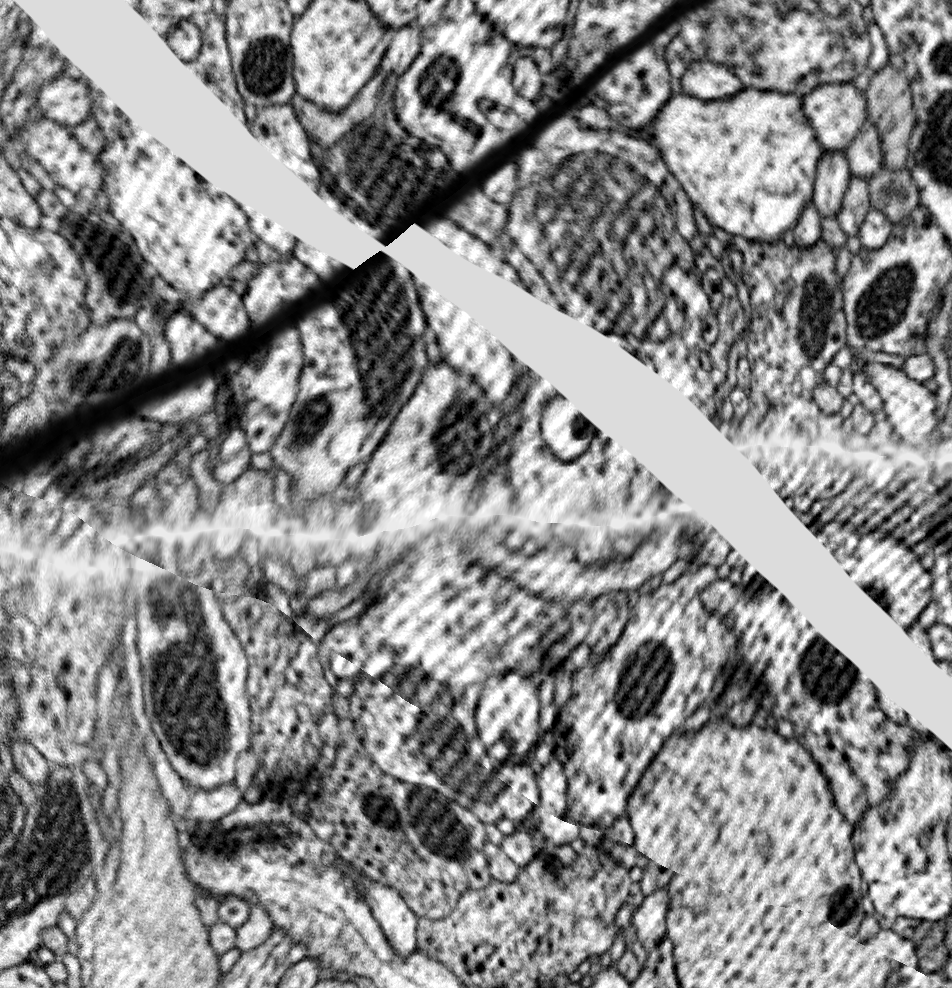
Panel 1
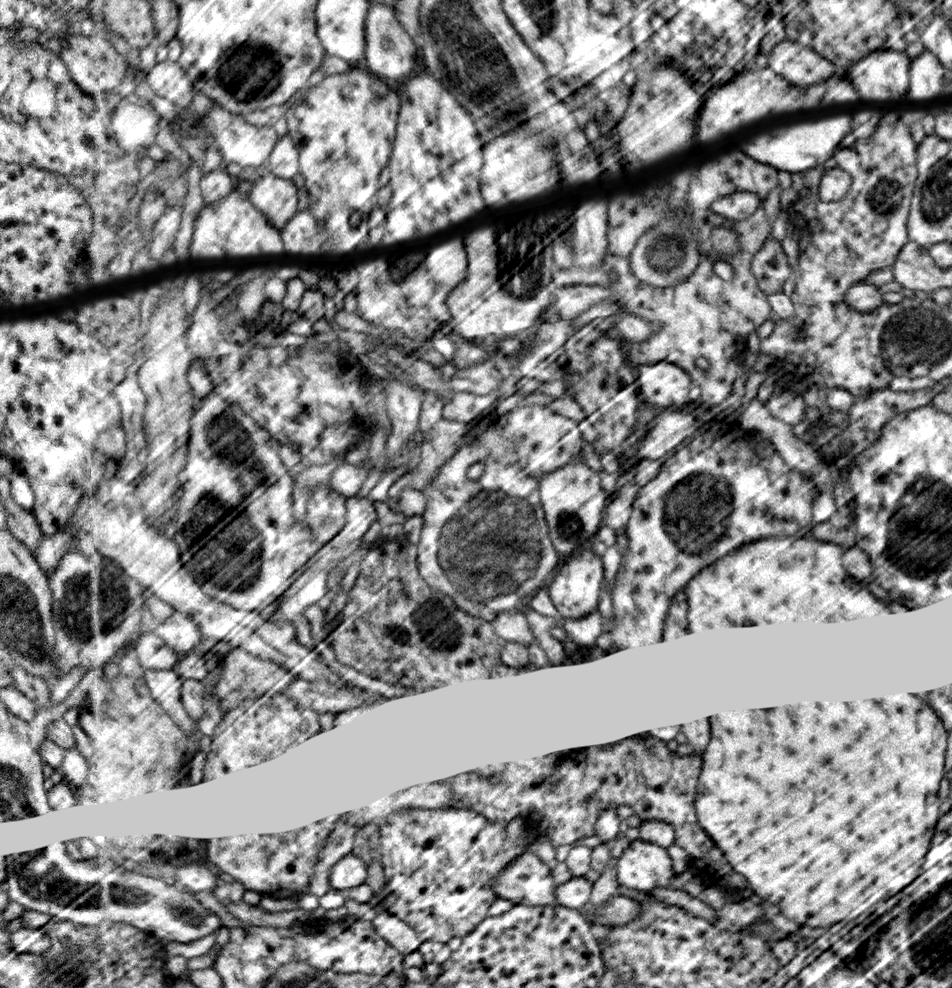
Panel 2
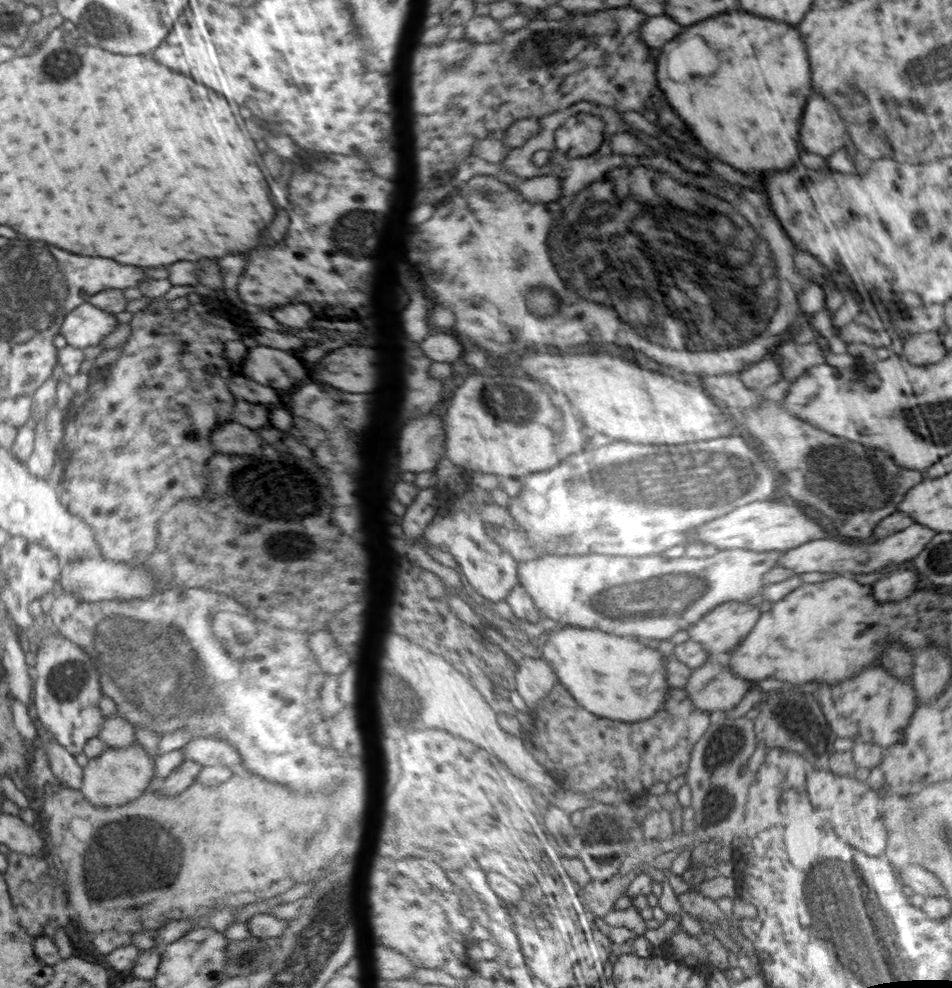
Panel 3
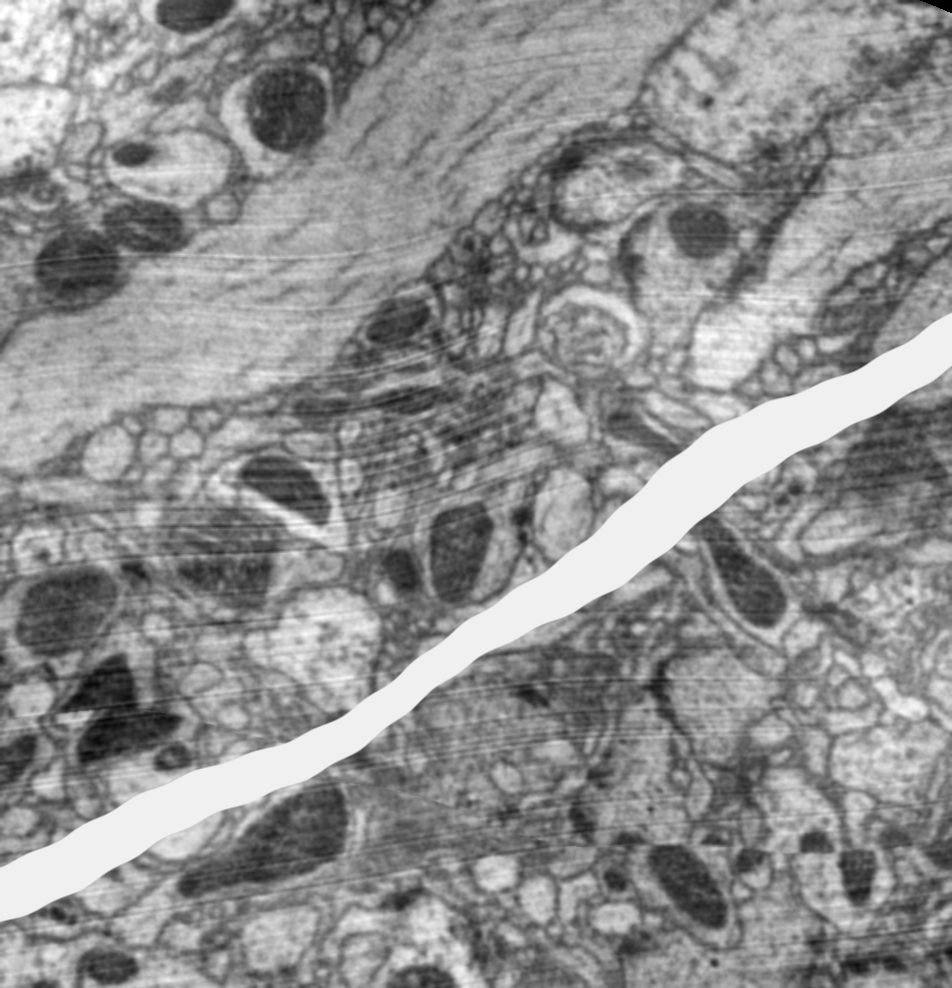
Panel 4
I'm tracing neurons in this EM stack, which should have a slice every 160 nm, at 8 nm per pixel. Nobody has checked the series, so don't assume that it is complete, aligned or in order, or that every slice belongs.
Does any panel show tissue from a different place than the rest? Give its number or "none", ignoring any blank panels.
4

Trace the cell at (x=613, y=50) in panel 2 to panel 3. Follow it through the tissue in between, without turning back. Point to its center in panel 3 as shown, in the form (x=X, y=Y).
(x=919, y=413)

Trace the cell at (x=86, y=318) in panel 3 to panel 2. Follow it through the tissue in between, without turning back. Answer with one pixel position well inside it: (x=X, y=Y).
(x=645, y=867)

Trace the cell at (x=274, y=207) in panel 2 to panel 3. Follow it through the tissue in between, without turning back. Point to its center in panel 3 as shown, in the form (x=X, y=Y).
(x=712, y=687)

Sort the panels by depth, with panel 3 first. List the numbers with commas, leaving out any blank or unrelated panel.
3, 1, 2

